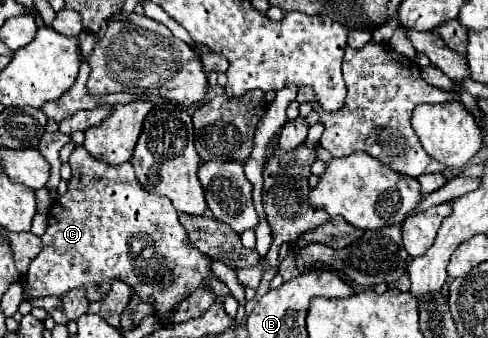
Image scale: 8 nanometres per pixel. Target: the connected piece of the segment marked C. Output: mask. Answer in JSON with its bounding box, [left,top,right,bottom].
[24,147,228,317]

